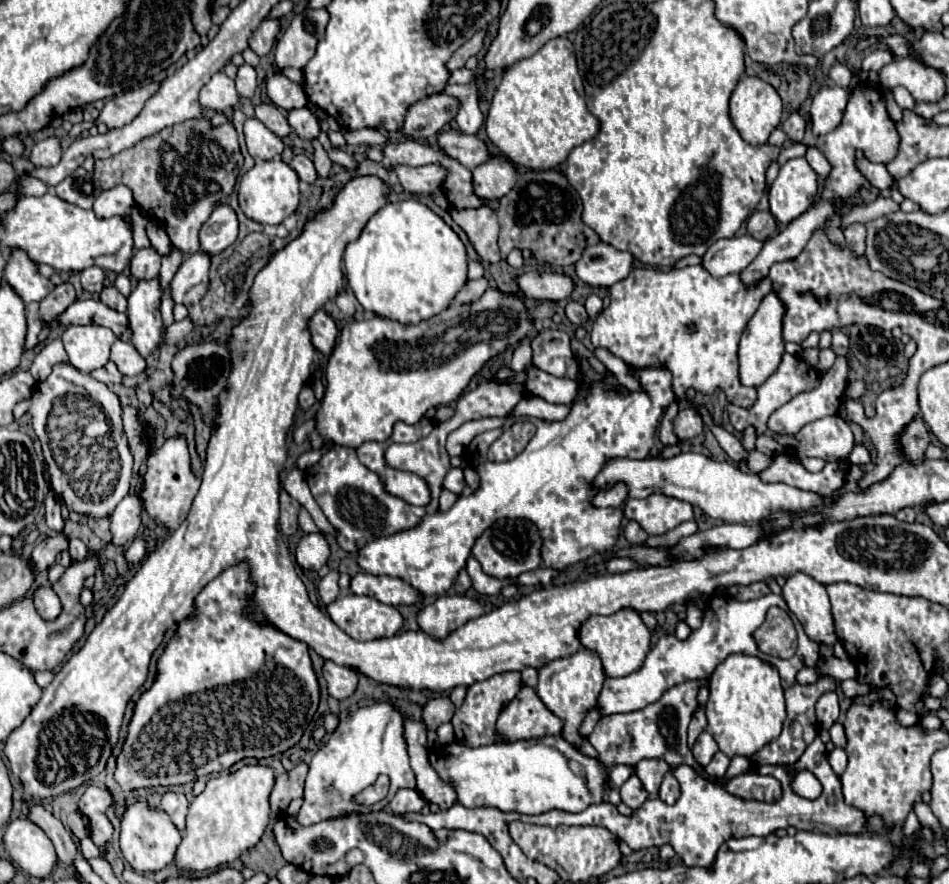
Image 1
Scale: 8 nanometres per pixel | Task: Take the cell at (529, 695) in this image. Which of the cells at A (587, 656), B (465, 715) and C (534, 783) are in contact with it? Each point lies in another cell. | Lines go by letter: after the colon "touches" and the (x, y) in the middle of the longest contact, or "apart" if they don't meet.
A: touches (550, 709)
B: touches (501, 712)
C: touches (532, 737)

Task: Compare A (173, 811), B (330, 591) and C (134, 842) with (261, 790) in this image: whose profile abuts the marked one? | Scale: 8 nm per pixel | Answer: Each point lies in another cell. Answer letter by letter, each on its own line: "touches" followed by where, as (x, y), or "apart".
A: touches (185, 817)
B: apart
C: touches (177, 846)

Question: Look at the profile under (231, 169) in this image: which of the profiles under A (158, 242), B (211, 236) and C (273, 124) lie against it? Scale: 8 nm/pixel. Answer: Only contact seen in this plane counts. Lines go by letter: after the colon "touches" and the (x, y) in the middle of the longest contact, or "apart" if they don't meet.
A: touches (163, 227)
B: touches (205, 222)
C: apart

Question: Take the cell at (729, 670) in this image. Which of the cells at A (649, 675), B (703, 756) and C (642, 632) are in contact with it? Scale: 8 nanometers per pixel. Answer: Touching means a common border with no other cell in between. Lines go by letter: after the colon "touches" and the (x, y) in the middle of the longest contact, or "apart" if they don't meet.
A: touches (757, 657)
B: touches (713, 739)
C: apart

